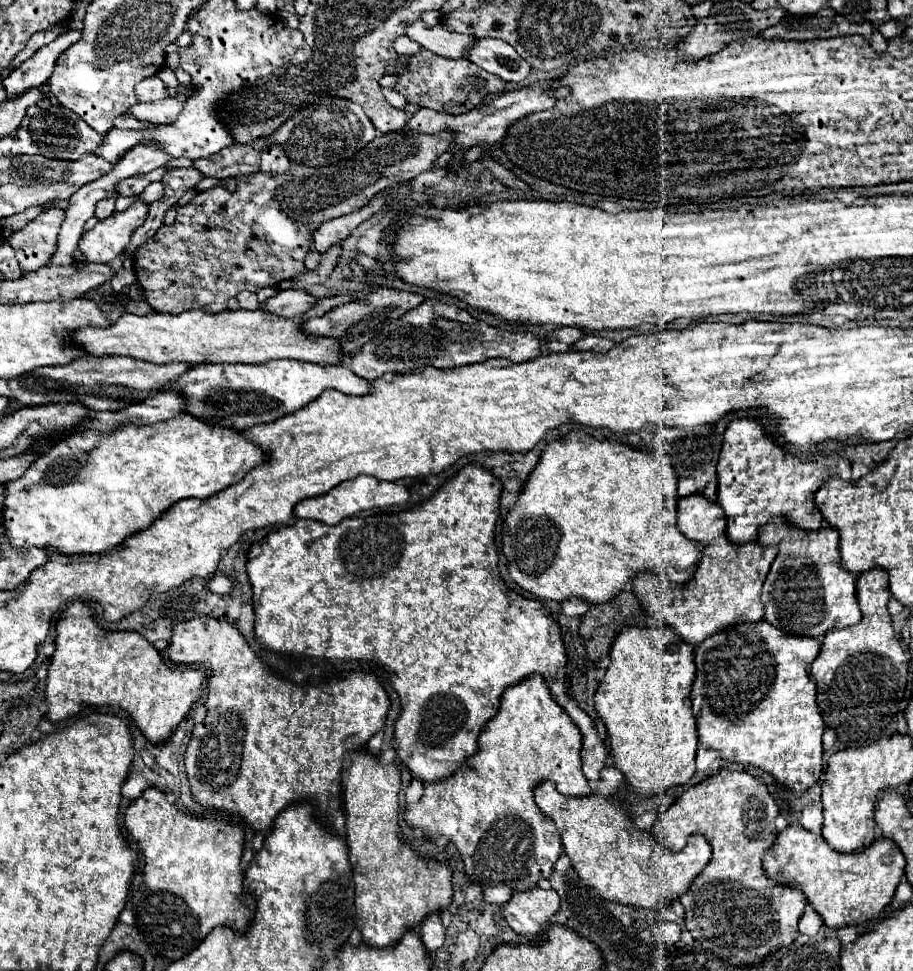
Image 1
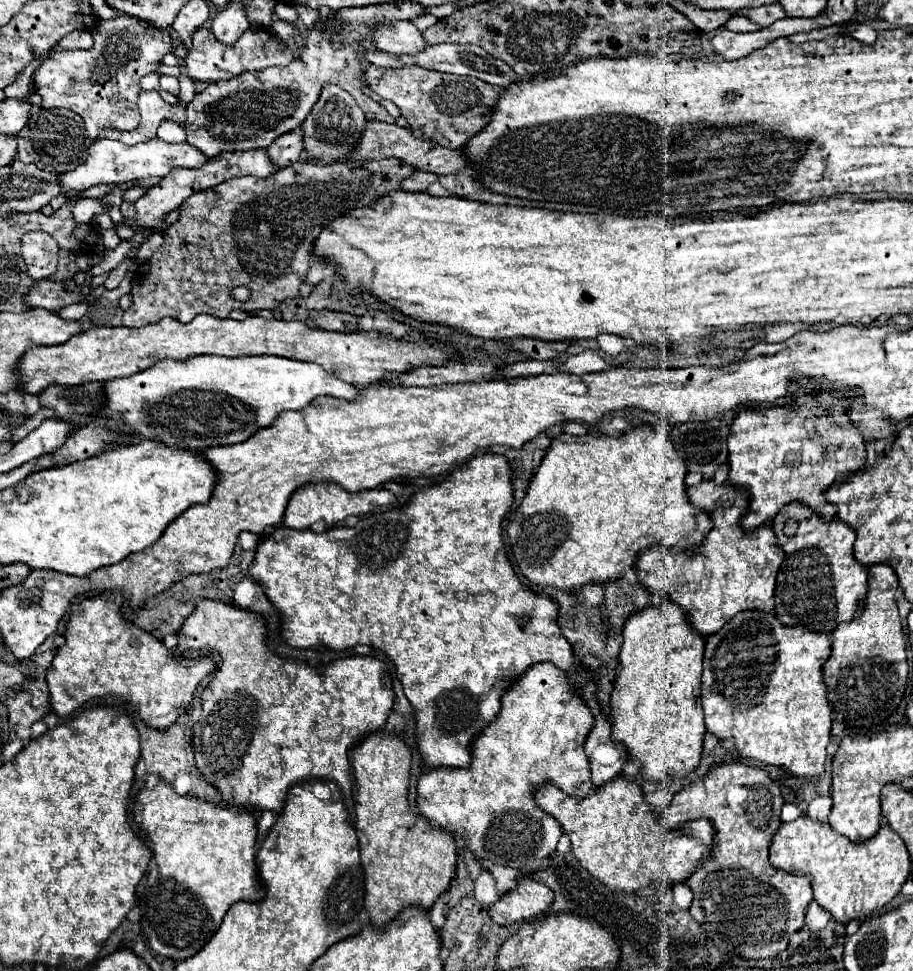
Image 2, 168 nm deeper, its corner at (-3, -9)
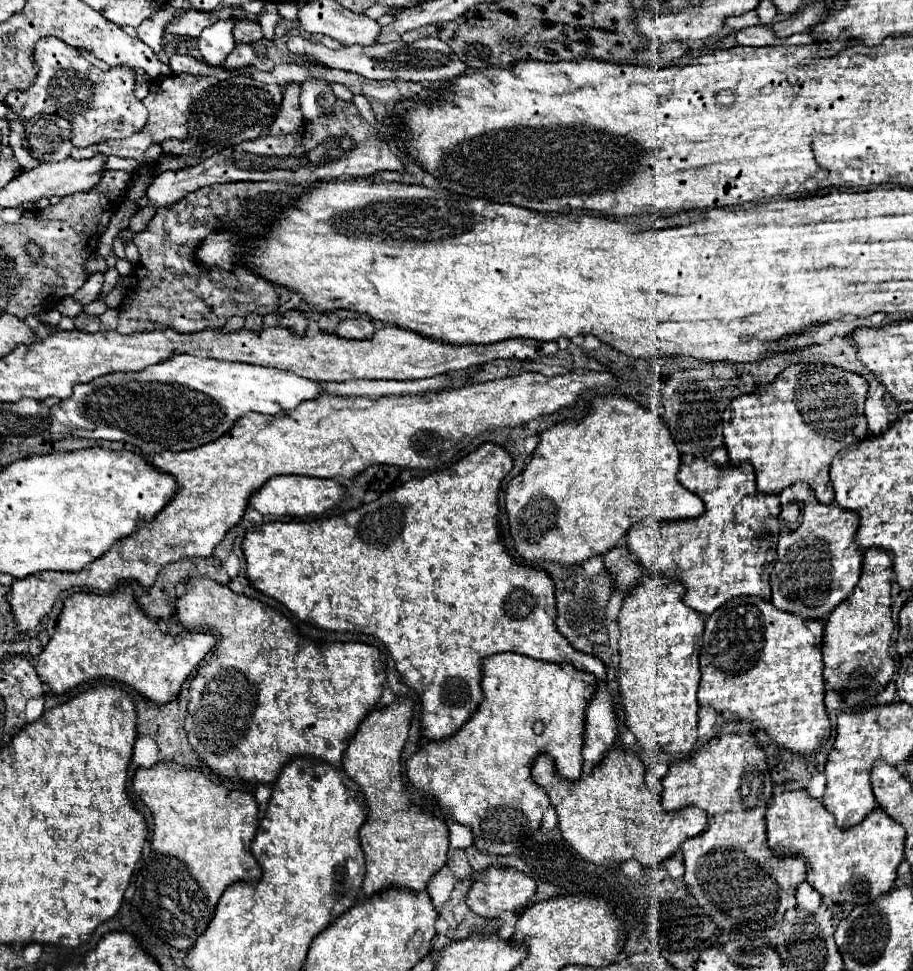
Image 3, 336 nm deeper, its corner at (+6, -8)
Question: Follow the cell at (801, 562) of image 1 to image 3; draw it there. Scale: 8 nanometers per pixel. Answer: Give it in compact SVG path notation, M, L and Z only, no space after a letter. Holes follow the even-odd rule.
M791 486L781 498L801 500L803 520L793 532L779 536L777 562L771 572L771 604L783 612L825 622L831 610L845 602L859 582L863 564L863 554L855 546L859 516L837 504L819 504L807 486Z

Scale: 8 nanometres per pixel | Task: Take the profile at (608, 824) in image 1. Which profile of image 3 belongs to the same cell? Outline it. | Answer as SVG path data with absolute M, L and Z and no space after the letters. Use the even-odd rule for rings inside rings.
M611 748L605 760L577 782L559 778L549 756L539 756L531 768L533 782L545 790L557 810L563 840L583 860L601 868L633 858L643 866L661 866L677 854L687 838L697 836L707 826L707 814L695 806L687 806L681 812L665 812L661 796L645 786L643 774L641 760L621 748Z

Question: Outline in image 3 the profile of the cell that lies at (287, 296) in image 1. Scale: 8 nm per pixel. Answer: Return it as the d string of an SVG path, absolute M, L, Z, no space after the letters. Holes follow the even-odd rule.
M347 318L341 320L335 328L335 334L339 334L341 338L355 338L355 340L371 338L373 332L375 332L375 324L369 318Z

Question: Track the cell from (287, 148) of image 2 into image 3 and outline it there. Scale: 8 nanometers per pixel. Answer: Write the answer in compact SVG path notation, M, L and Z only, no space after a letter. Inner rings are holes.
M289 84L283 94L283 108L269 128L271 136L287 136L301 128L303 116L299 112L299 84Z

